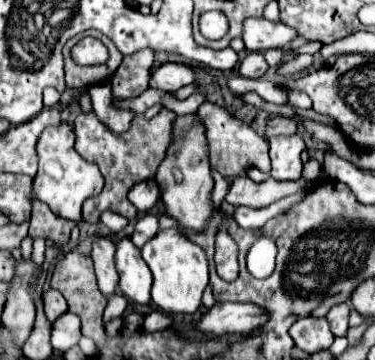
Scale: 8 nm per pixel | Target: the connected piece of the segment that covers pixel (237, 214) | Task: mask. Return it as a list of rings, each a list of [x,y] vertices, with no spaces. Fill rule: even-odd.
[[[316,182],[312,185],[311,189],[305,192],[300,192],[291,197],[285,197],[285,199],[279,199],[275,201],[273,205],[269,207],[263,207],[263,209],[251,209],[251,207],[235,207],[233,211],[233,219],[241,225],[241,227],[251,227],[251,229],[259,229],[265,225],[267,219],[287,211],[287,207],[291,207],[293,203],[299,203],[315,188],[321,185],[320,182]]]

